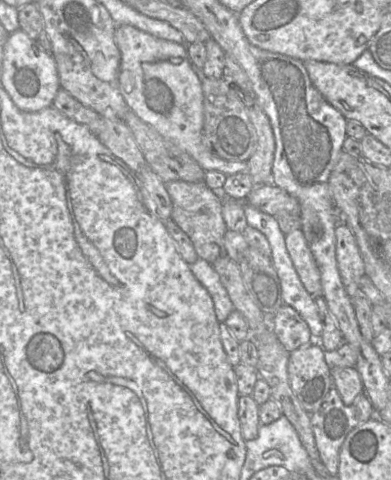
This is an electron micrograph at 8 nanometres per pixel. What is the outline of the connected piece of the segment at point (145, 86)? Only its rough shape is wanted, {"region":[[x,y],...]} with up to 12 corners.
{"region":[[117,25],[120,91],[205,171],[246,172],[202,141],[185,44]]}

